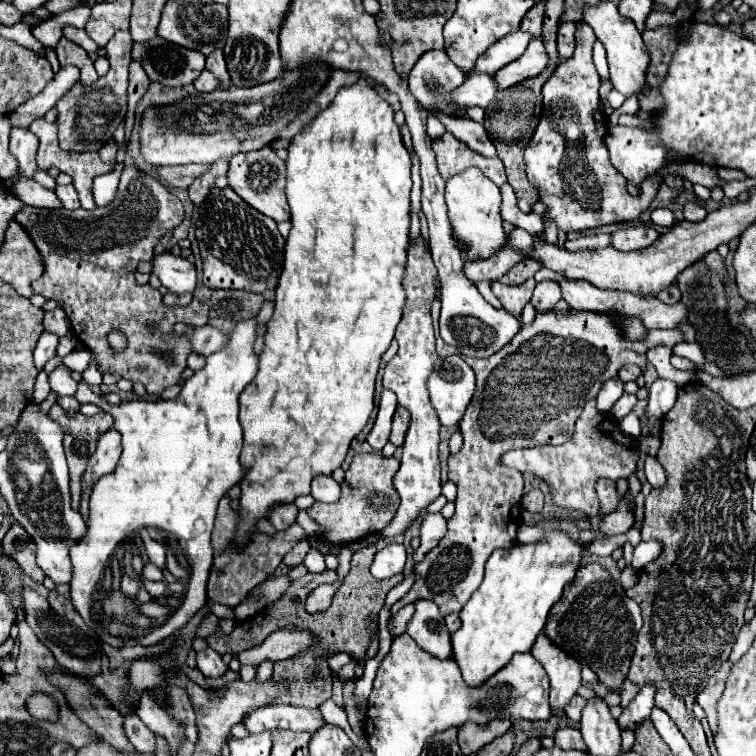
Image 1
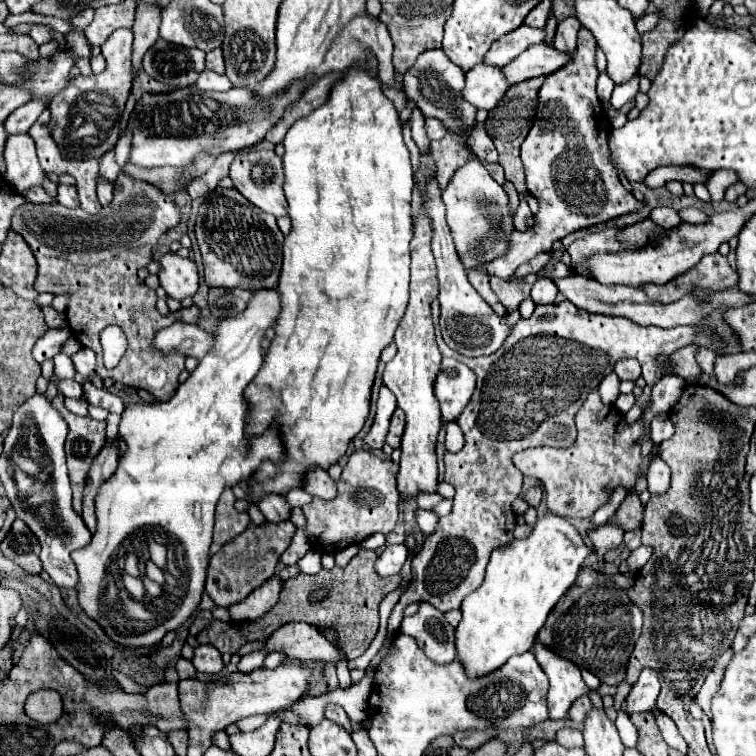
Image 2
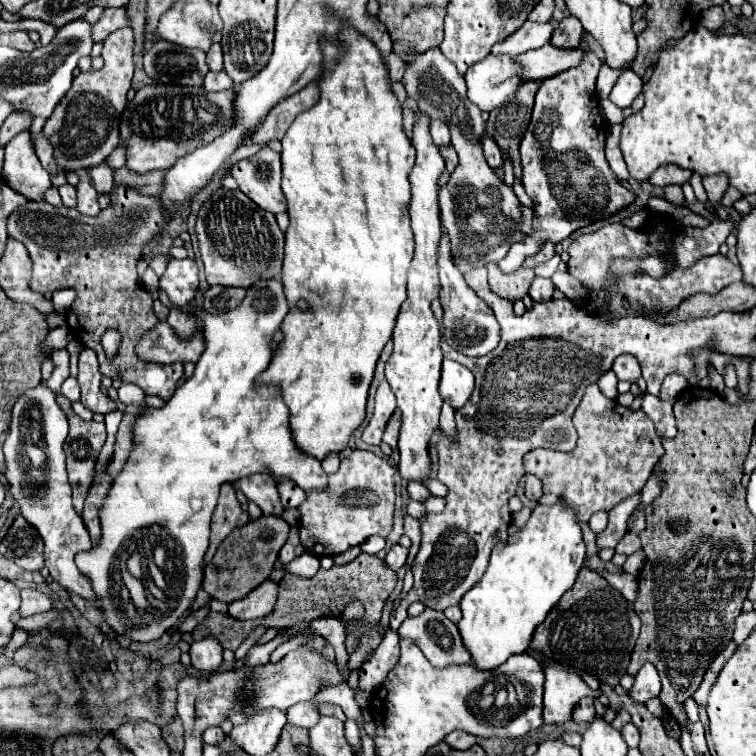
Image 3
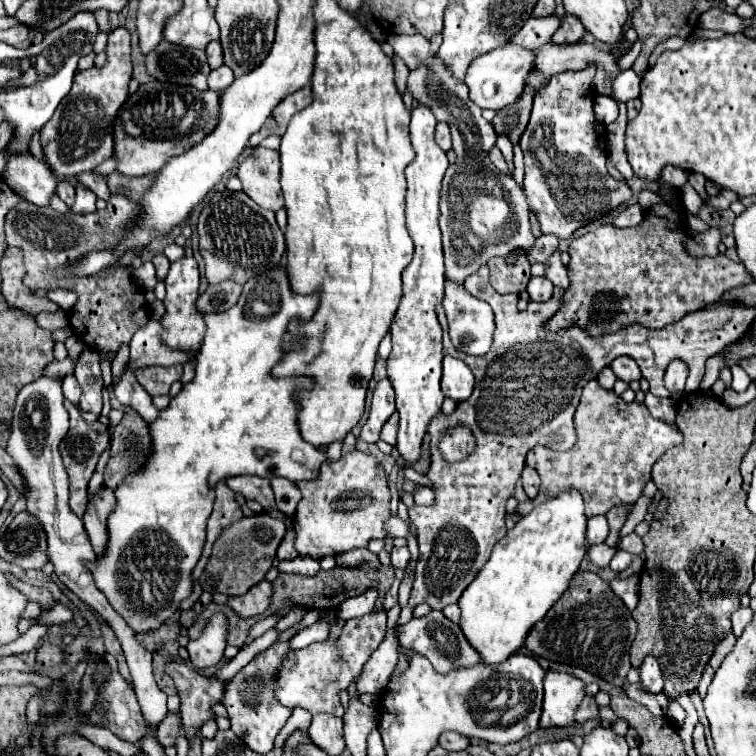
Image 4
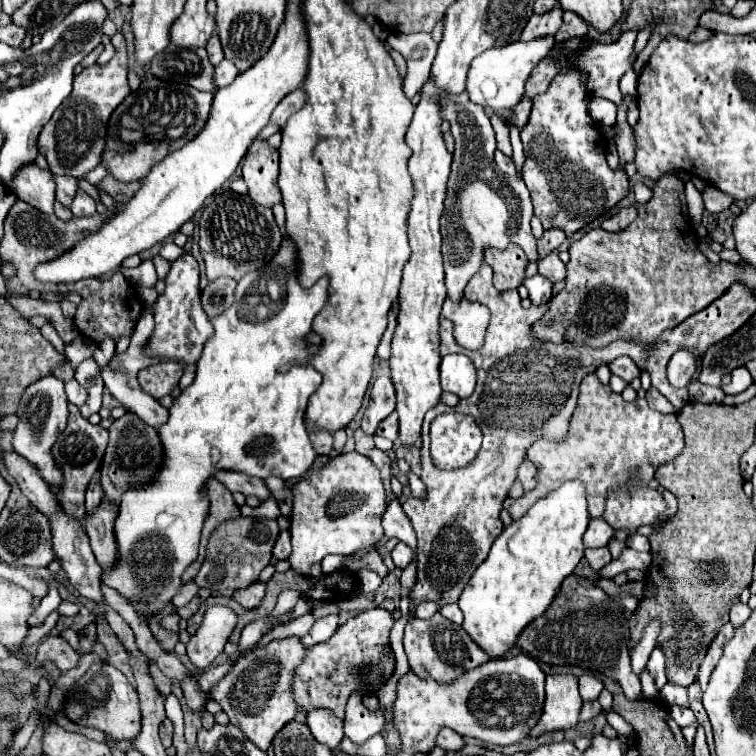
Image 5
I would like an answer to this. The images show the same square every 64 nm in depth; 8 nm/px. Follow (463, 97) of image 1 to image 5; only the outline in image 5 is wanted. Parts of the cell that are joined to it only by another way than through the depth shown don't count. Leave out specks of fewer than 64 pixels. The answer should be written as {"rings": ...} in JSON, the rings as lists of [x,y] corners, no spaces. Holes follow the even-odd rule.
{"rings":[[[544,36],[540,40],[530,42],[512,42],[502,48],[492,48],[484,54],[480,54],[476,60],[472,60],[468,70],[468,82],[466,90],[470,94],[470,100],[480,106],[492,106],[498,110],[512,108],[520,102],[524,96],[524,82],[530,76],[532,68],[548,56],[550,48],[554,46],[554,36]]]}

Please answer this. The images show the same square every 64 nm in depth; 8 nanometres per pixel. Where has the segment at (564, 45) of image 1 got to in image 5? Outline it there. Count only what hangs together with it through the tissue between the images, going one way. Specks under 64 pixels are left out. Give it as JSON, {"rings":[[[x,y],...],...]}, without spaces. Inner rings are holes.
{"rings":[[[564,12],[564,24],[560,26],[560,30],[554,34],[556,42],[566,42],[570,38],[578,38],[578,36],[584,36],[588,32],[588,24],[576,16],[574,12]]]}

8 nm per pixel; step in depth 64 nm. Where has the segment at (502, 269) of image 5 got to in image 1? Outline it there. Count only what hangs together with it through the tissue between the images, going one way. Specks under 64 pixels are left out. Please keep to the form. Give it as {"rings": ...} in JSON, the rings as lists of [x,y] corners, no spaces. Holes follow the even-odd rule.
{"rings":[[[528,278],[524,284],[512,288],[512,286],[504,286],[502,282],[492,282],[492,292],[494,296],[500,300],[502,308],[508,310],[510,314],[514,314],[518,318],[520,324],[522,322],[522,310],[526,306],[526,302],[530,302],[530,296],[532,296],[532,290],[536,286],[536,280],[534,278]]]}

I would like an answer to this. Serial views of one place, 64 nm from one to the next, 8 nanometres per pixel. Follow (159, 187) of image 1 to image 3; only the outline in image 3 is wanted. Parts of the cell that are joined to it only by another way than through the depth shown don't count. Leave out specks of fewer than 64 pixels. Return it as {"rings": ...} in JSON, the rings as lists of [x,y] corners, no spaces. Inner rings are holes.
{"rings":[[[118,184],[112,188],[110,206],[98,216],[84,216],[76,208],[56,208],[48,202],[28,202],[16,208],[8,218],[8,234],[10,238],[20,240],[30,252],[34,264],[30,288],[34,292],[44,294],[62,288],[76,290],[68,326],[72,328],[74,338],[98,354],[100,374],[112,380],[120,378],[122,382],[138,384],[146,394],[170,398],[176,390],[176,382],[184,374],[182,364],[144,362],[134,352],[136,342],[144,332],[160,322],[152,308],[152,294],[140,286],[136,264],[142,258],[144,246],[160,234],[164,224],[168,224],[168,212],[158,196],[148,196],[134,186]],[[108,328],[116,328],[122,334],[120,354],[114,362],[108,362],[100,344],[100,336]]]}

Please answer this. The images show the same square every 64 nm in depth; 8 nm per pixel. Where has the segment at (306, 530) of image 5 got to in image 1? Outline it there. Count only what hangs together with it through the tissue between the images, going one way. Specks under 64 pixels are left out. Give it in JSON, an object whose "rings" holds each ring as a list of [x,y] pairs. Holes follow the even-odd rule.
{"rings":[[[374,452],[356,454],[342,482],[342,498],[334,504],[314,502],[314,506],[306,512],[310,514],[312,520],[316,520],[320,526],[328,530],[326,536],[334,544],[348,544],[354,540],[362,540],[370,534],[378,534],[394,518],[400,504],[400,496],[392,484],[396,472],[398,472],[398,462],[394,458],[386,458]]]}

